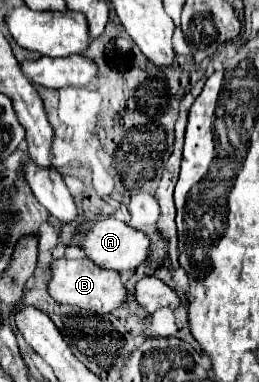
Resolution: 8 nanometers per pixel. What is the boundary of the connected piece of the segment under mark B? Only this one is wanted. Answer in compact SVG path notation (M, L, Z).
M58 258L50 262L50 280L48 280L48 294L58 302L58 304L70 304L78 308L86 308L92 312L110 312L126 302L126 288L122 286L120 274L114 270L98 268L96 264L90 264L90 260L68 260L68 258Z

